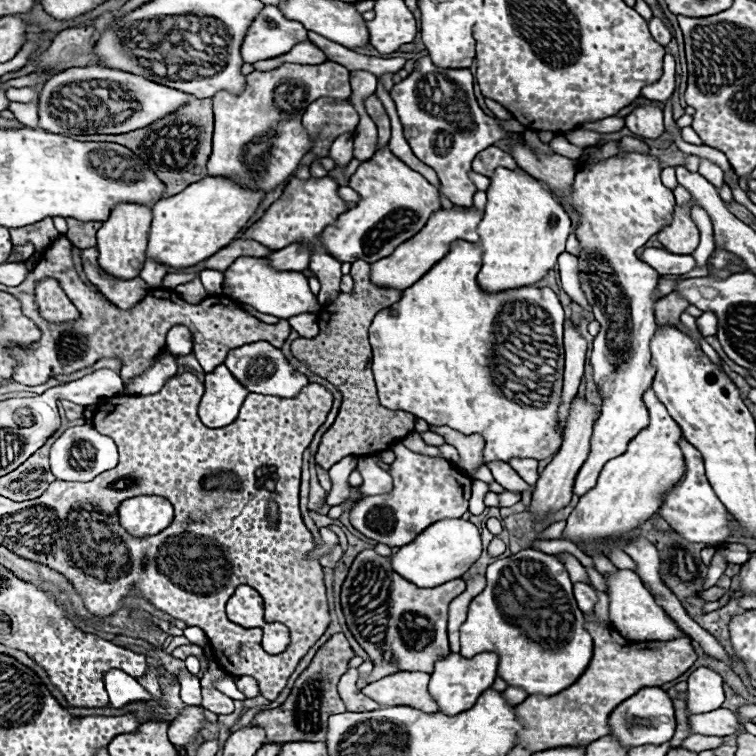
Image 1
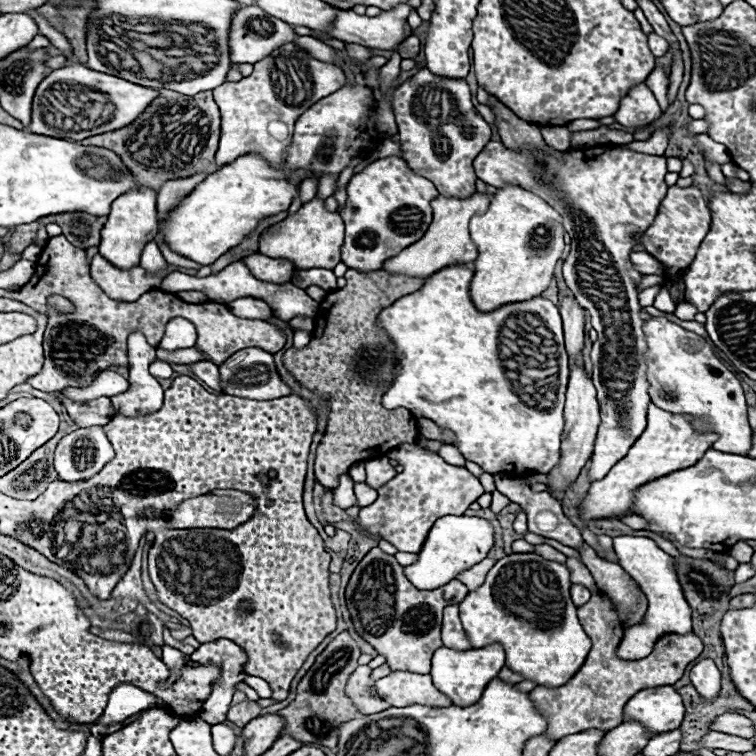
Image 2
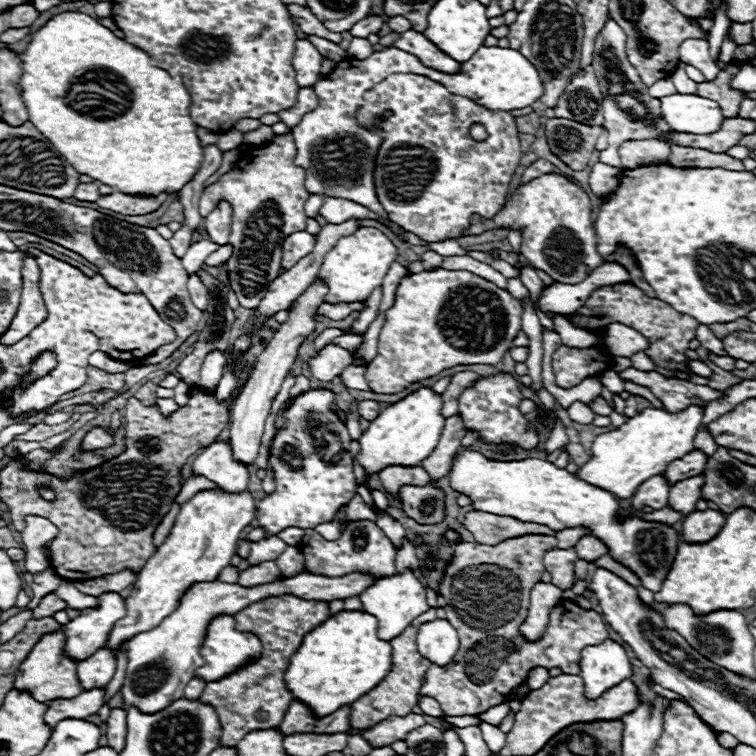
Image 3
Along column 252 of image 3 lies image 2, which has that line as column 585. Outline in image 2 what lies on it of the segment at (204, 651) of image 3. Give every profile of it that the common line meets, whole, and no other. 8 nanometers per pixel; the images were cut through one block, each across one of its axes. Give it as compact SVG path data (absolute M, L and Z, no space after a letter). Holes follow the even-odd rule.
M534 552L504 556L488 572L486 582L468 592L468 596L458 604L462 626L472 642L472 648L500 642L506 650L506 666L522 674L526 680L534 680L538 686L566 684L580 670L592 646L576 618L576 606L570 600L570 584L570 570L560 562L544 560Z

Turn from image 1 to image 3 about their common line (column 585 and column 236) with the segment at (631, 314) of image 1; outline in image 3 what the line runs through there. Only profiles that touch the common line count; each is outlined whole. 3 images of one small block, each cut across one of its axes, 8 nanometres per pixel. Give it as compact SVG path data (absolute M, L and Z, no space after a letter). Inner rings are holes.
M292 134L274 136L266 146L246 150L236 168L222 174L200 198L200 216L208 216L222 198L234 208L230 234L234 254L226 264L230 268L232 288L244 308L256 308L270 282L278 278L284 238L296 230L306 230L304 202L308 200L308 192L304 190L304 170L294 164L294 152ZM212 442L192 462L192 474L212 480L228 494L240 494L248 486L248 468L232 460L230 442Z

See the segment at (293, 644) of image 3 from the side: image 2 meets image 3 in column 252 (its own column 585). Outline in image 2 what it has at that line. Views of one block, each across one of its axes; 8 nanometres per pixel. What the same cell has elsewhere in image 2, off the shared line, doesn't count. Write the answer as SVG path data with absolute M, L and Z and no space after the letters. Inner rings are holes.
M604 592L592 594L592 598L584 606L576 608L576 614L580 624L584 626L584 632L592 640L592 650L588 652L590 660L586 658L582 668L564 686L558 686L558 688L536 686L530 692L530 698L534 700L536 708L548 720L548 730L544 734L554 740L560 740L568 734L584 732L590 728L598 728L598 730L616 728L618 724L624 722L626 702L638 690L674 684L676 680L682 678L686 666L692 660L696 660L702 652L702 640L694 632L664 634L656 642L650 656L634 662L626 662L616 656L616 646L620 644L624 634L624 624L618 616L616 604Z

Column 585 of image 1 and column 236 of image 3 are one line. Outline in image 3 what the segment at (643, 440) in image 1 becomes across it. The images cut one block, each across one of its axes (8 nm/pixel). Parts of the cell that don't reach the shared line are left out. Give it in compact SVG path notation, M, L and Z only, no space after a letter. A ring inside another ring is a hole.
M202 490L186 504L182 504L168 538L138 572L138 578L132 584L130 594L126 596L124 620L116 622L108 636L106 646L114 652L114 656L120 652L120 646L126 640L140 632L156 628L168 614L172 614L178 608L180 598L192 584L218 580L222 568L226 568L230 564L230 558L236 554L240 532L254 520L254 516L256 504L248 492L228 494L222 490Z

